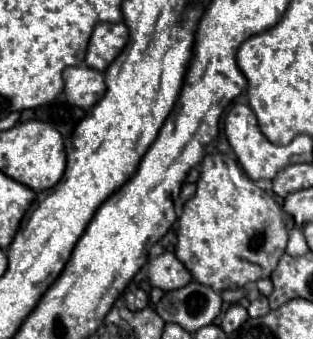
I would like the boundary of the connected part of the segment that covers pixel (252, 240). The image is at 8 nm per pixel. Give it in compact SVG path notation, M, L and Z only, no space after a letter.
M223 153L207 155L199 169L197 191L185 203L183 215L179 217L175 247L175 255L179 257L179 261L183 261L183 265L187 265L193 279L199 281L201 285L215 289L217 293L225 289L239 289L245 283L269 277L279 257L285 253L285 247L287 247L287 227L283 221L281 203L273 195L259 189L231 157Z

